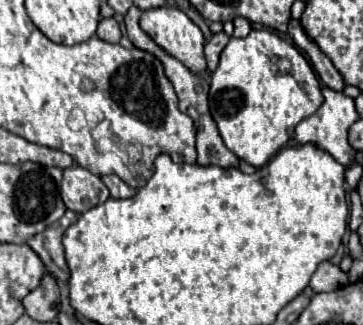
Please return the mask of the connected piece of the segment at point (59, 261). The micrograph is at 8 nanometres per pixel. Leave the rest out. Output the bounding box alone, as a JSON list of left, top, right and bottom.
[27,210,77,282]

